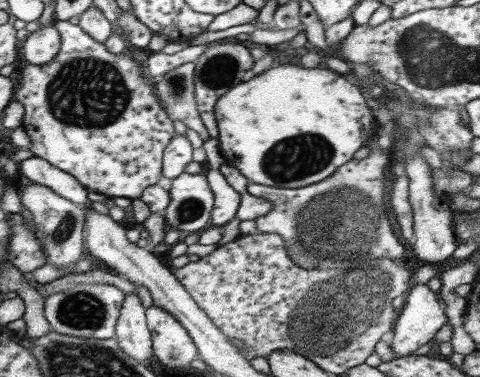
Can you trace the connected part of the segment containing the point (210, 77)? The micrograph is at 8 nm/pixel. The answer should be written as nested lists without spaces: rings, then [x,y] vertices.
[[[216,44],[211,45],[198,59],[195,59],[195,68],[193,69],[193,92],[200,119],[207,129],[209,137],[217,139],[218,130],[215,124],[213,107],[216,100],[234,87],[236,83],[244,81],[242,75],[249,73],[252,67],[252,57],[248,53],[245,44]]]

